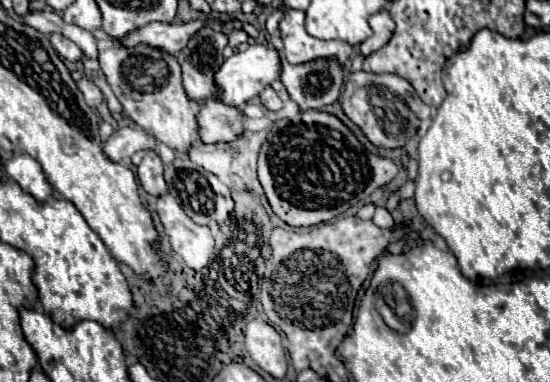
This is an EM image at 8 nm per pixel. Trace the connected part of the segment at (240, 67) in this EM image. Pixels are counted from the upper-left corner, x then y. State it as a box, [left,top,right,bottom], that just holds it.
[214,42,282,106]

